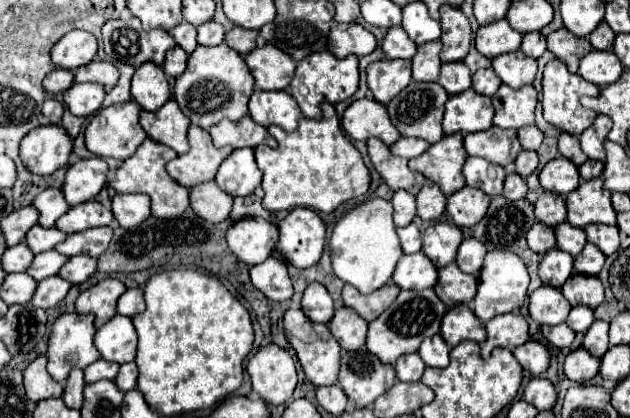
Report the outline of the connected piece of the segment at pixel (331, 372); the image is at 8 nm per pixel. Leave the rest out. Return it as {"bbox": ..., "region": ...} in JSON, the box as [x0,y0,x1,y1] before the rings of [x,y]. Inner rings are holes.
{"bbox":[283,307,341,387],"region":[[[289,307],[285,311],[285,315],[283,315],[283,329],[285,329],[285,335],[287,335],[289,343],[291,343],[291,347],[297,351],[297,359],[299,359],[299,363],[301,363],[307,379],[315,387],[333,385],[335,379],[337,379],[337,373],[339,373],[341,347],[335,341],[335,337],[331,335],[329,327],[327,325],[321,325],[321,323],[309,321],[299,307]]]}

